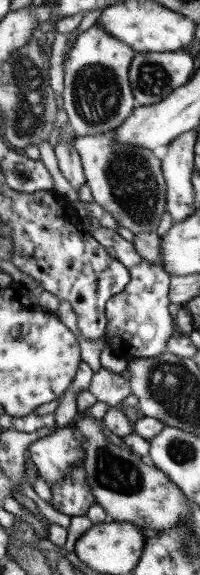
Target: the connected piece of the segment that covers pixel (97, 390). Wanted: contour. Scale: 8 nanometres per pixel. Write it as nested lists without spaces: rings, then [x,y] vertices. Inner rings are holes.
[[[105,367],[94,373],[88,390],[98,397],[98,401],[103,401],[110,406],[119,406],[123,399],[127,399],[132,394],[130,380],[122,373],[109,371]]]

